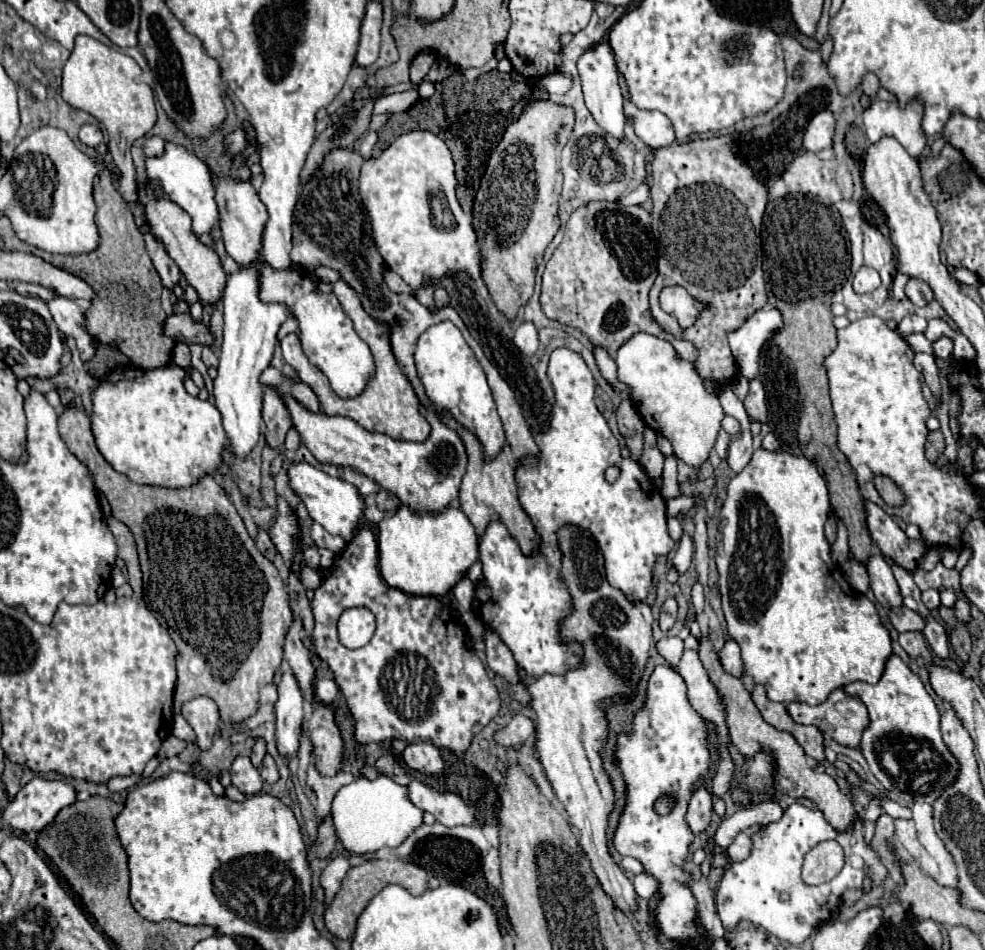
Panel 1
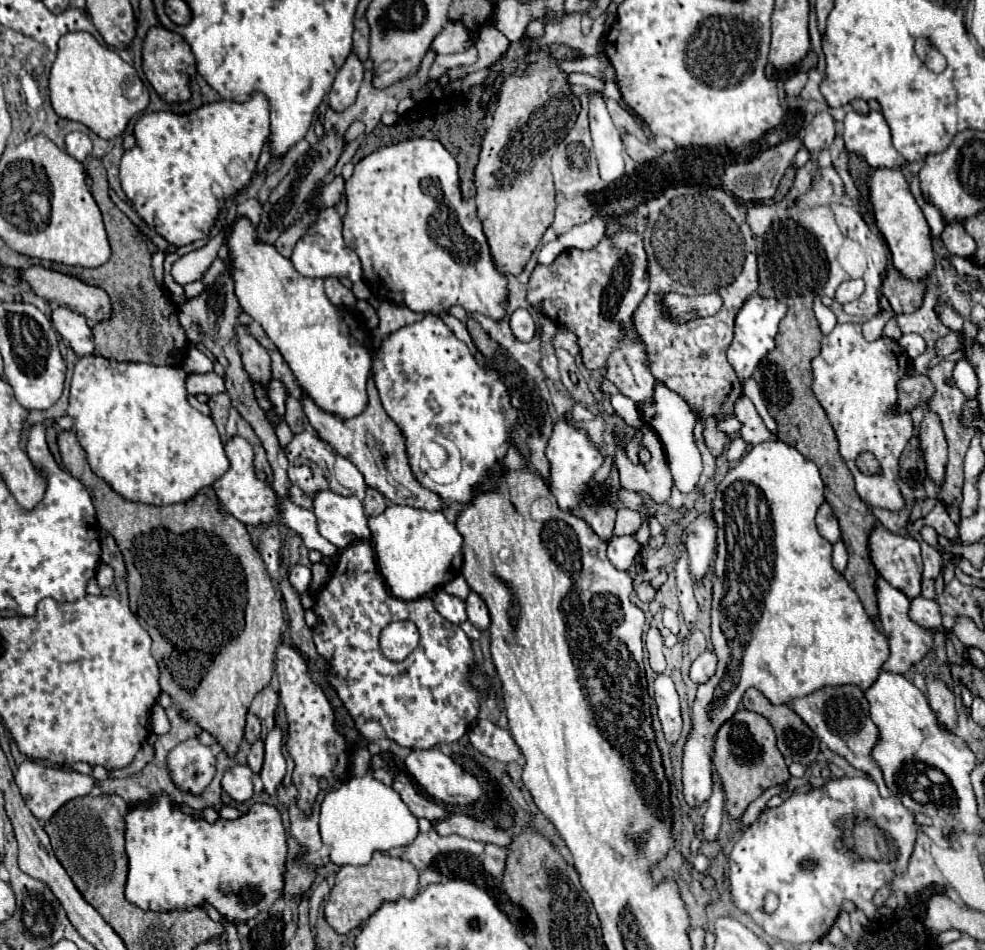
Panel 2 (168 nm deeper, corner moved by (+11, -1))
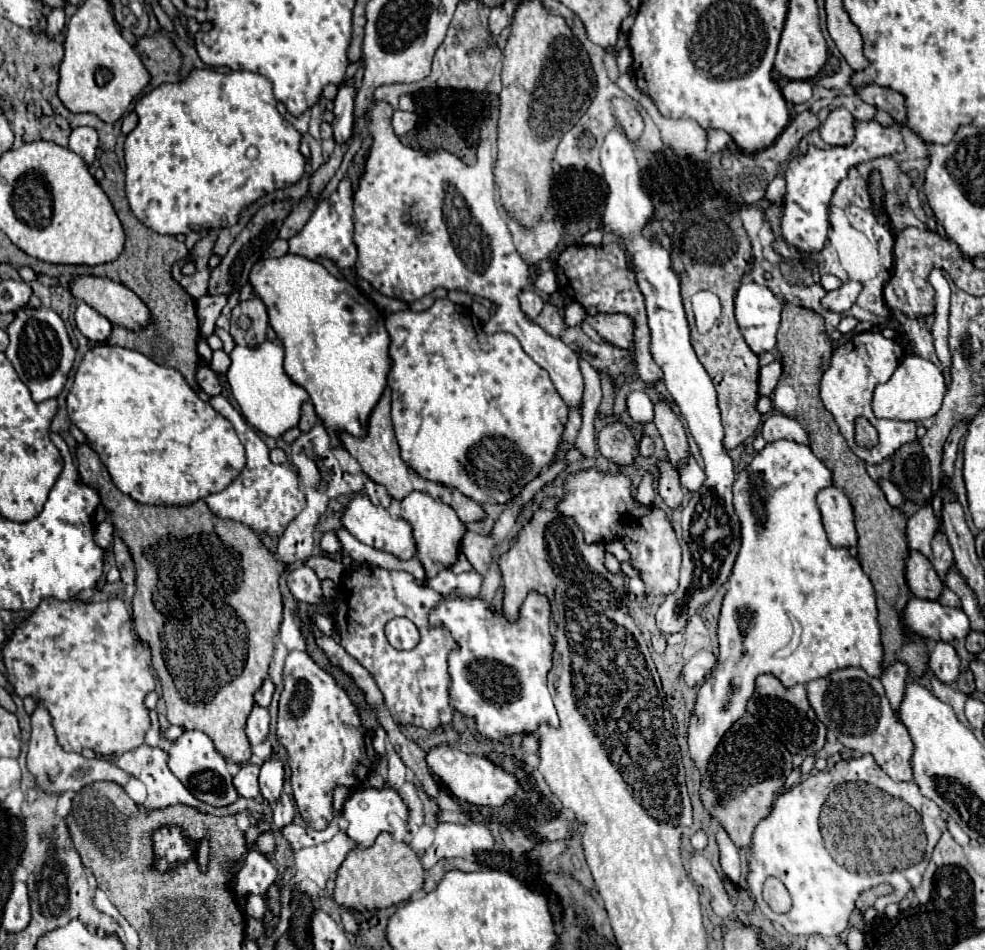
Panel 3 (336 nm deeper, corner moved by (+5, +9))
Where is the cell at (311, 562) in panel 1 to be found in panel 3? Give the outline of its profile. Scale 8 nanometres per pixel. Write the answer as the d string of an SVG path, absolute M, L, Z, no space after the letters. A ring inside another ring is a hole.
M299 565L293 571L289 571L287 585L297 601L303 601L307 605L319 605L323 601L321 581L315 575L315 571L307 565Z

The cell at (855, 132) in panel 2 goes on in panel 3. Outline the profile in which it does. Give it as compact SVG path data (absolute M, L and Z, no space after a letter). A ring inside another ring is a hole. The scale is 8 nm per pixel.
M859 121L857 123L857 141L847 147L827 147L817 149L815 145L807 147L807 153L795 151L793 159L785 169L785 185L787 191L783 195L781 207L781 237L795 249L803 253L819 253L825 247L827 231L829 231L829 205L833 191L841 179L847 177L849 169L871 161L881 155L895 155L905 149L901 137L901 125L883 127L877 121Z

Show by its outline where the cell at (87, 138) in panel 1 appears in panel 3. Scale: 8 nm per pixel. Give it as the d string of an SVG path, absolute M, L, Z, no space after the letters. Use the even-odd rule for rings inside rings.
M77 127L73 129L71 137L69 137L69 149L73 153L77 153L87 165L91 165L95 161L95 153L97 153L97 133L91 127Z

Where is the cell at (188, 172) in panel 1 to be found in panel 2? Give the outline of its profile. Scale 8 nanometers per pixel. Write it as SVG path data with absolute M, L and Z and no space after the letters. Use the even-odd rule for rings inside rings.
M261 93L245 103L231 103L231 101L207 103L197 111L193 111L191 115L183 117L173 115L169 111L145 113L135 123L137 147L125 151L121 159L119 167L121 187L125 195L131 199L133 209L153 231L157 231L177 247L193 243L209 233L219 209L223 207L223 201L249 185L255 171L255 163L261 155L267 137L269 137L269 103L267 97L263 97ZM231 159L238 159L240 162L237 177L229 175Z

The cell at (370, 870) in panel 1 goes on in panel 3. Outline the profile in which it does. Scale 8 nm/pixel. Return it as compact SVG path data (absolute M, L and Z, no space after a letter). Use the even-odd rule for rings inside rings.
M381 833L371 847L355 847L337 871L337 885L333 899L349 909L371 911L385 909L391 905L405 903L415 893L423 889L423 865L419 855L407 845L391 837L391 833Z

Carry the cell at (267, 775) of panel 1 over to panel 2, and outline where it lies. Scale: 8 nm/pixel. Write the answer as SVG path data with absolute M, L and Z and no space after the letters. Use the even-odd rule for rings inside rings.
M255 741L255 745L251 745L251 751L247 755L247 765L251 767L251 771L257 775L263 767L263 741Z

